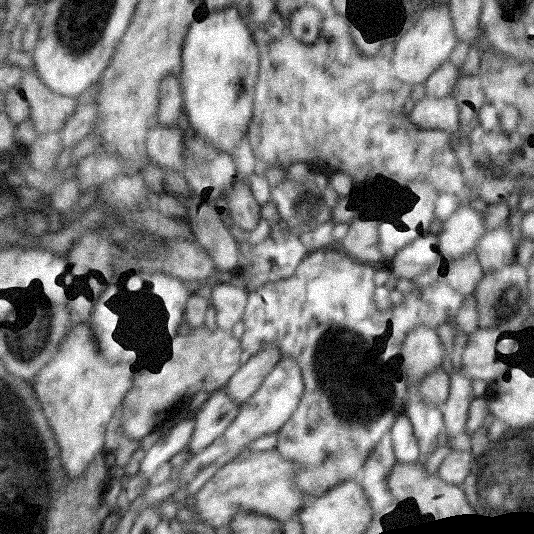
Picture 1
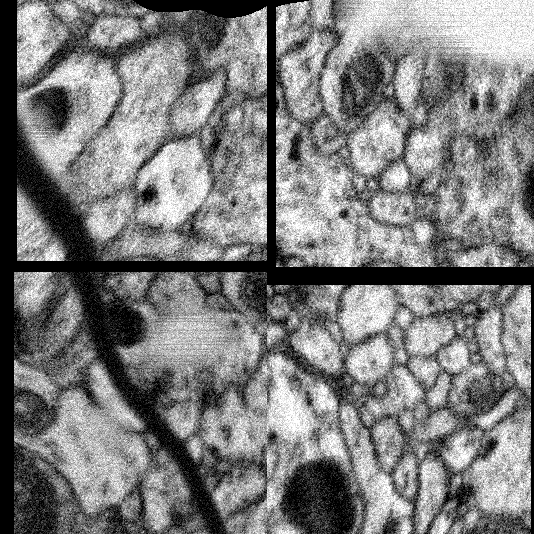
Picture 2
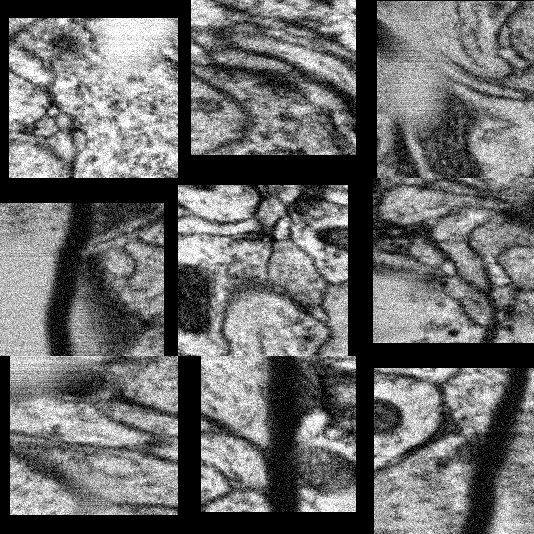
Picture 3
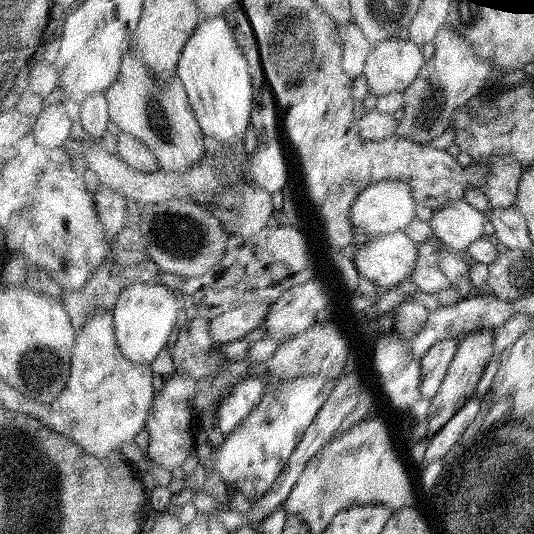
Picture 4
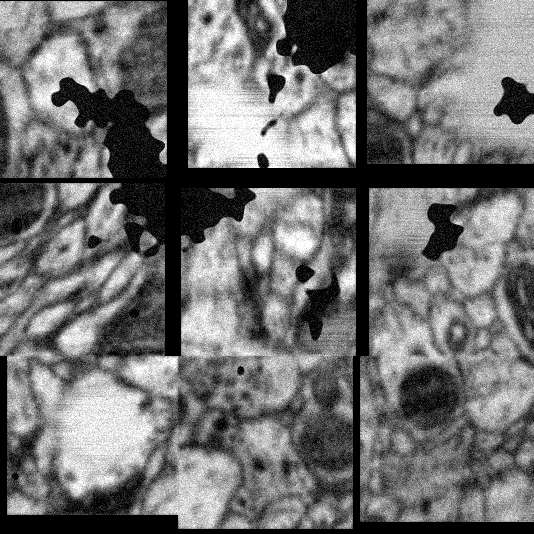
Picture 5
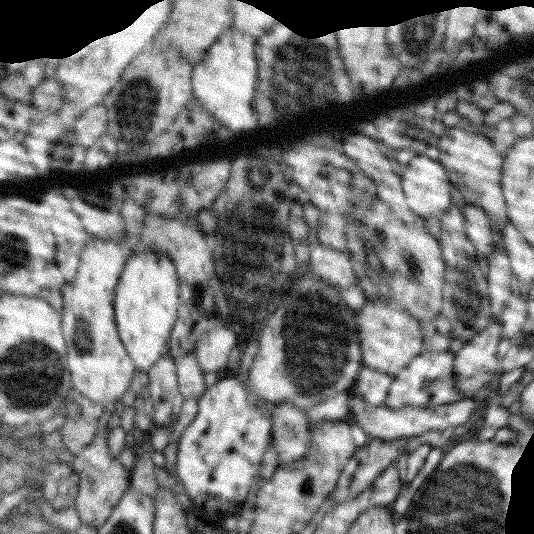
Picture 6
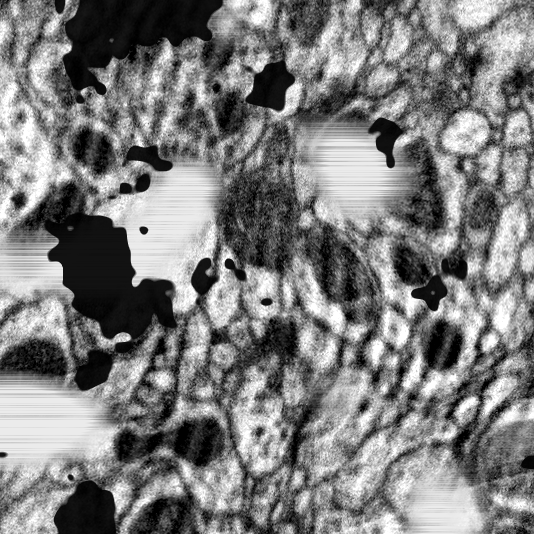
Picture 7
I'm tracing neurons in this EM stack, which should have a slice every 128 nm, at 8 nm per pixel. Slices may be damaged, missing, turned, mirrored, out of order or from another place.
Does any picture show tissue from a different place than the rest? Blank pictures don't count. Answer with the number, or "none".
3

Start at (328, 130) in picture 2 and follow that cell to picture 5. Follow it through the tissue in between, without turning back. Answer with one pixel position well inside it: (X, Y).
(249, 211)

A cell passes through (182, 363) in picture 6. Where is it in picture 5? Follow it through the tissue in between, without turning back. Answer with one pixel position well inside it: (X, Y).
(49, 386)

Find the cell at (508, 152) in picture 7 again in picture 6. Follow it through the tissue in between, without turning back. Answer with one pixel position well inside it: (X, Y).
(501, 270)

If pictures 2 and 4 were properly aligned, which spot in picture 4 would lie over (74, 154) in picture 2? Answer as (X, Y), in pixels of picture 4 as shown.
(114, 74)

